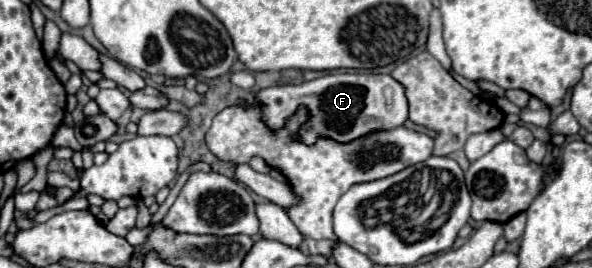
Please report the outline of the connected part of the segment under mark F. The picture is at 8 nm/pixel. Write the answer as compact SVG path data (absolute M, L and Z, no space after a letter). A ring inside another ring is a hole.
M327 74L321 78L315 78L311 82L301 84L285 84L285 86L271 86L263 88L255 94L255 106L261 106L261 122L271 130L277 132L285 126L285 122L299 112L299 108L307 108L309 118L299 126L299 130L293 134L293 140L299 140L307 146L313 146L319 138L331 138L339 144L353 142L357 138L363 138L367 134L379 132L379 130L393 130L403 126L407 120L407 100L403 94L401 84L397 84L389 74Z

